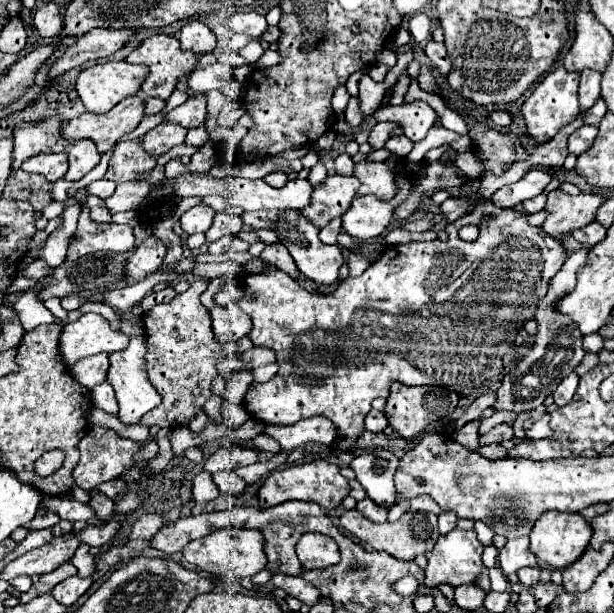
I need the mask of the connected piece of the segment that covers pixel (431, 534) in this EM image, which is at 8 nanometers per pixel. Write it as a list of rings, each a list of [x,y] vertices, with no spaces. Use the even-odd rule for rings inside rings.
[[[346,510],[340,518],[340,524],[344,530],[348,530],[350,534],[354,534],[358,540],[362,540],[364,544],[368,544],[372,550],[378,552],[386,552],[390,556],[394,556],[396,560],[414,560],[418,554],[426,554],[430,552],[430,548],[434,548],[436,540],[440,538],[438,532],[438,522],[434,514],[424,514],[424,512],[406,512],[406,516],[402,516],[400,520],[396,520],[394,524],[384,522],[384,524],[374,524],[370,520],[366,520],[360,512],[356,510]]]

